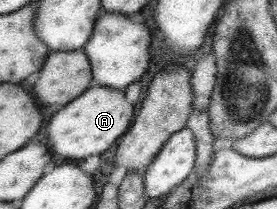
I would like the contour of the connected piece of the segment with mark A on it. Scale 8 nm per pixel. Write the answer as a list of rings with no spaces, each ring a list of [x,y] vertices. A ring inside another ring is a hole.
[[[93,82],[79,97],[51,117],[47,126],[49,145],[55,153],[69,159],[81,159],[81,162],[89,155],[110,155],[110,148],[131,127],[133,117],[135,107],[127,101],[124,90]]]

